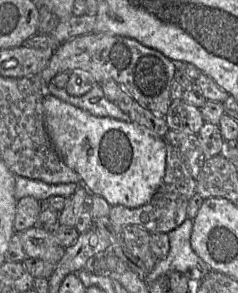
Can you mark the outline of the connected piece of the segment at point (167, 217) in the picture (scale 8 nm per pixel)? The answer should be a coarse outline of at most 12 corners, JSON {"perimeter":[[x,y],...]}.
{"perimeter":[[169,129],[161,185],[141,207],[111,206],[114,227],[169,233],[187,219],[206,158],[198,134]]}

